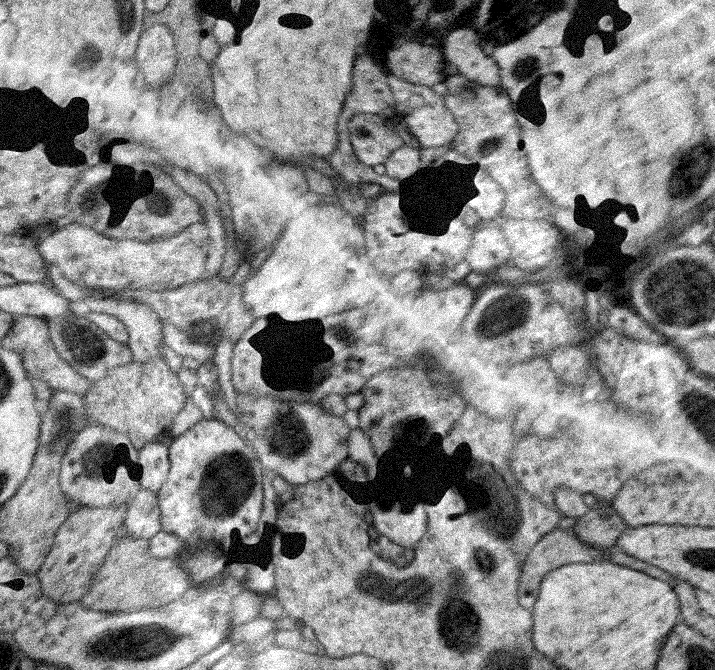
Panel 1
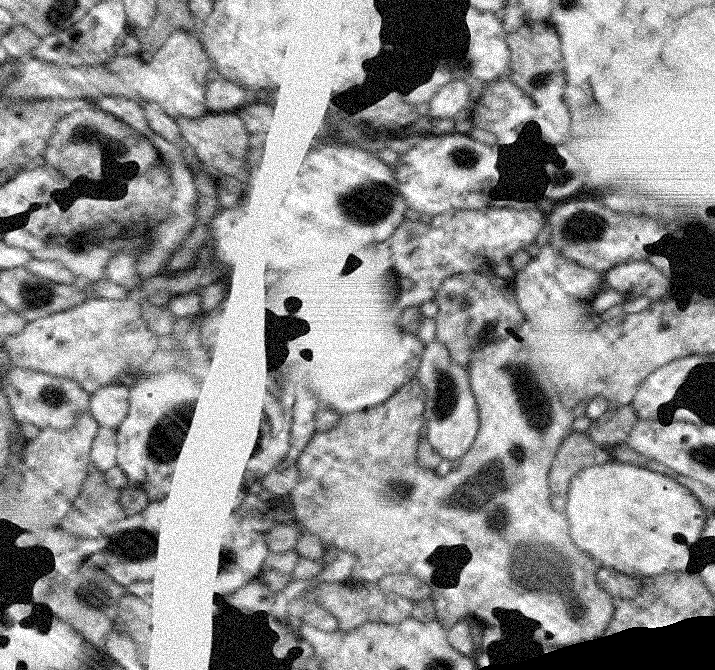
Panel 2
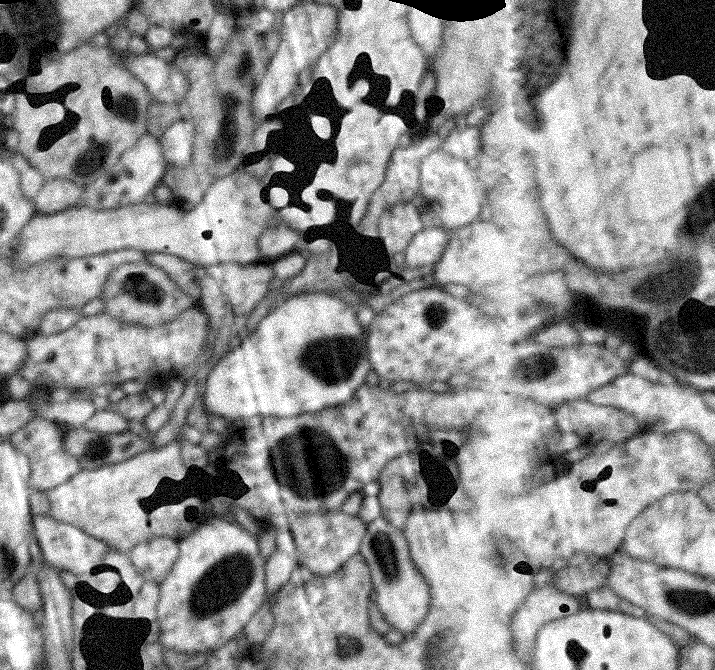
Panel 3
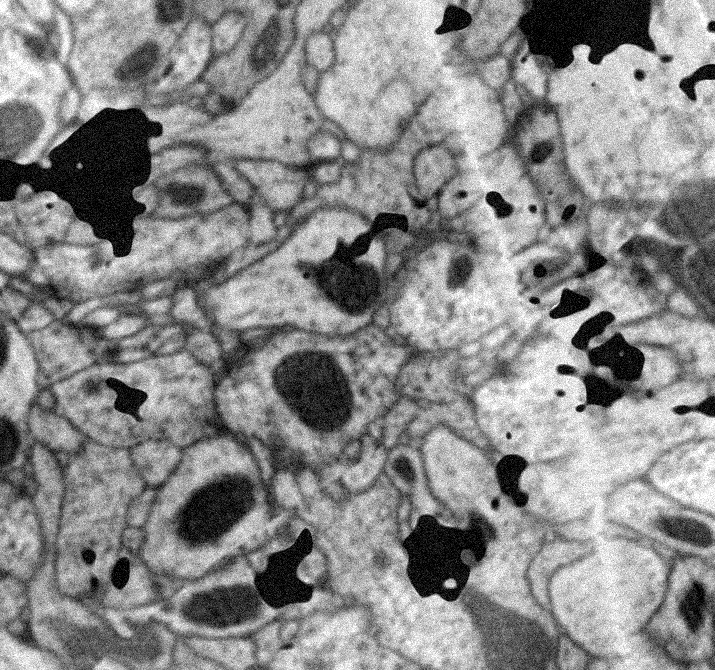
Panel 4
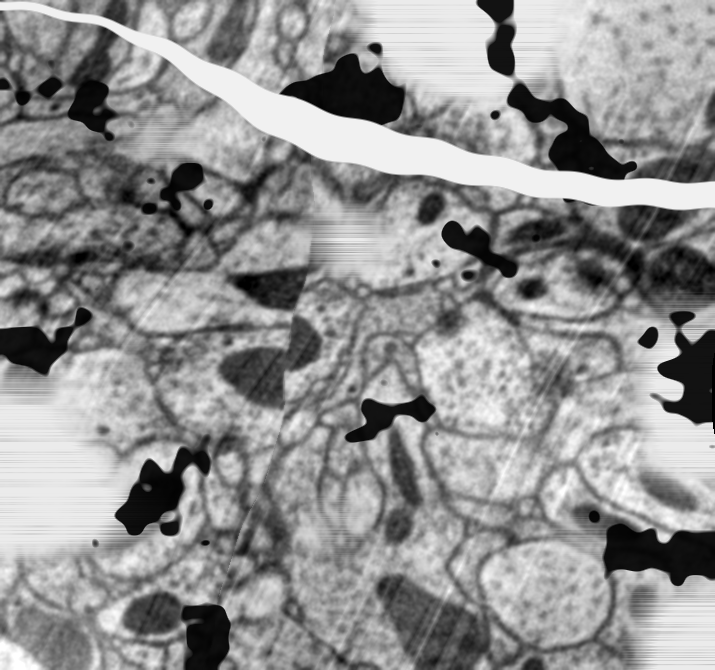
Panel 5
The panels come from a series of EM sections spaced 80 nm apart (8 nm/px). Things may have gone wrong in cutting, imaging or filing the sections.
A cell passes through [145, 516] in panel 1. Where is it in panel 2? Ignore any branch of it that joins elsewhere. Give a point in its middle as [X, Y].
[104, 453]

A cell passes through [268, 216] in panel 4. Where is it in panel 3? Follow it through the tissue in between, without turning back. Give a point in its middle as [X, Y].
[212, 300]

